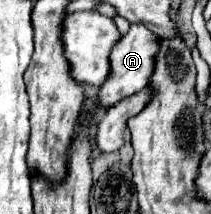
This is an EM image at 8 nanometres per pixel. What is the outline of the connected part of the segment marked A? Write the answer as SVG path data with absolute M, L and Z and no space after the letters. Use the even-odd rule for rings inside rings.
M130 24L130 32L120 38L120 42L114 46L110 54L112 74L100 88L100 94L98 94L100 106L114 106L122 98L140 92L150 82L150 76L154 74L154 56L158 54L160 42L162 40L154 36L154 32L150 32L150 28L146 28L144 24Z

